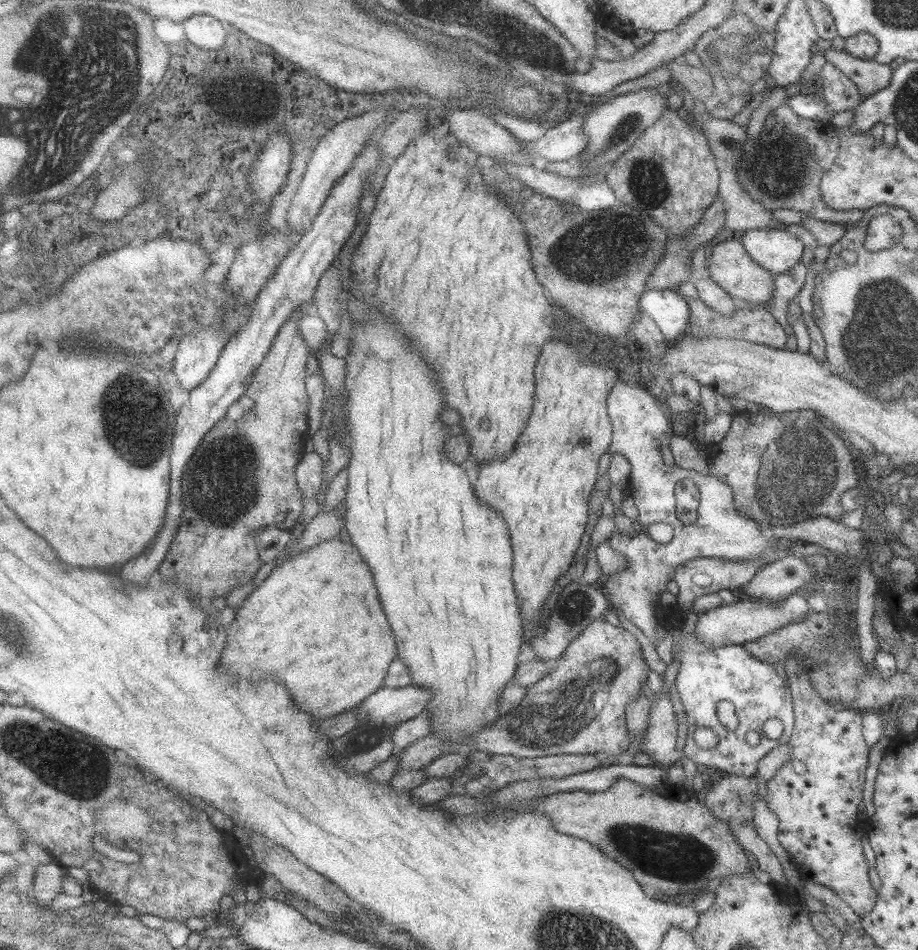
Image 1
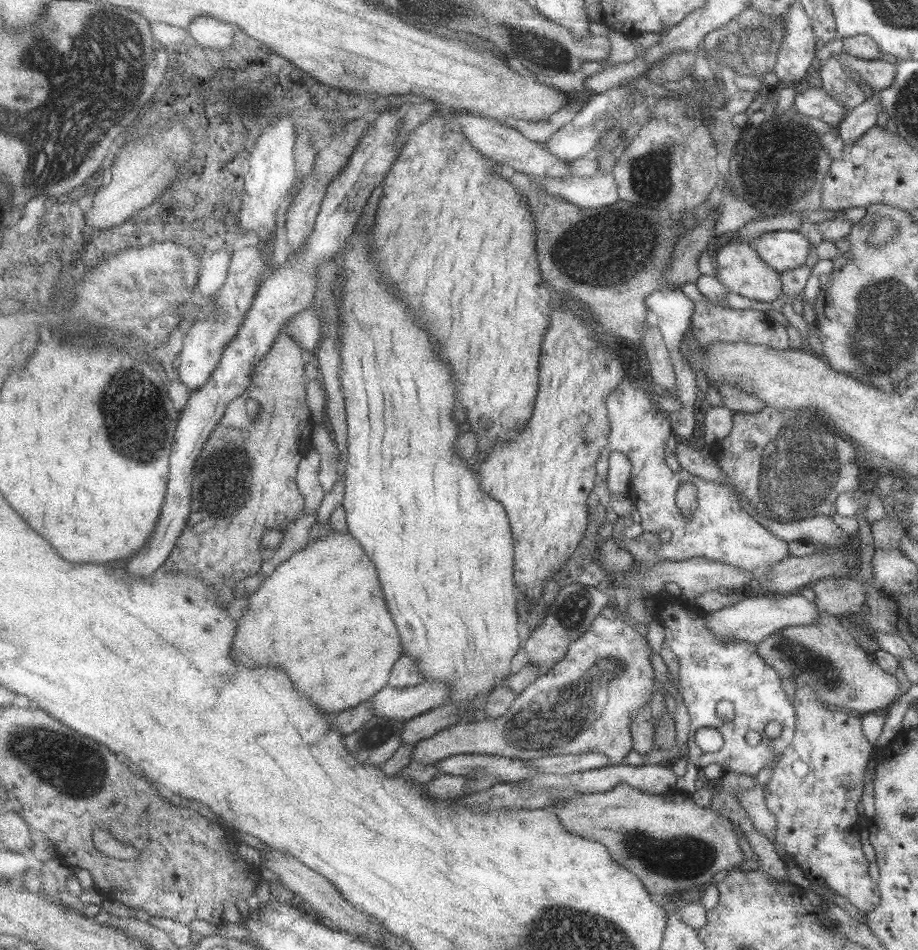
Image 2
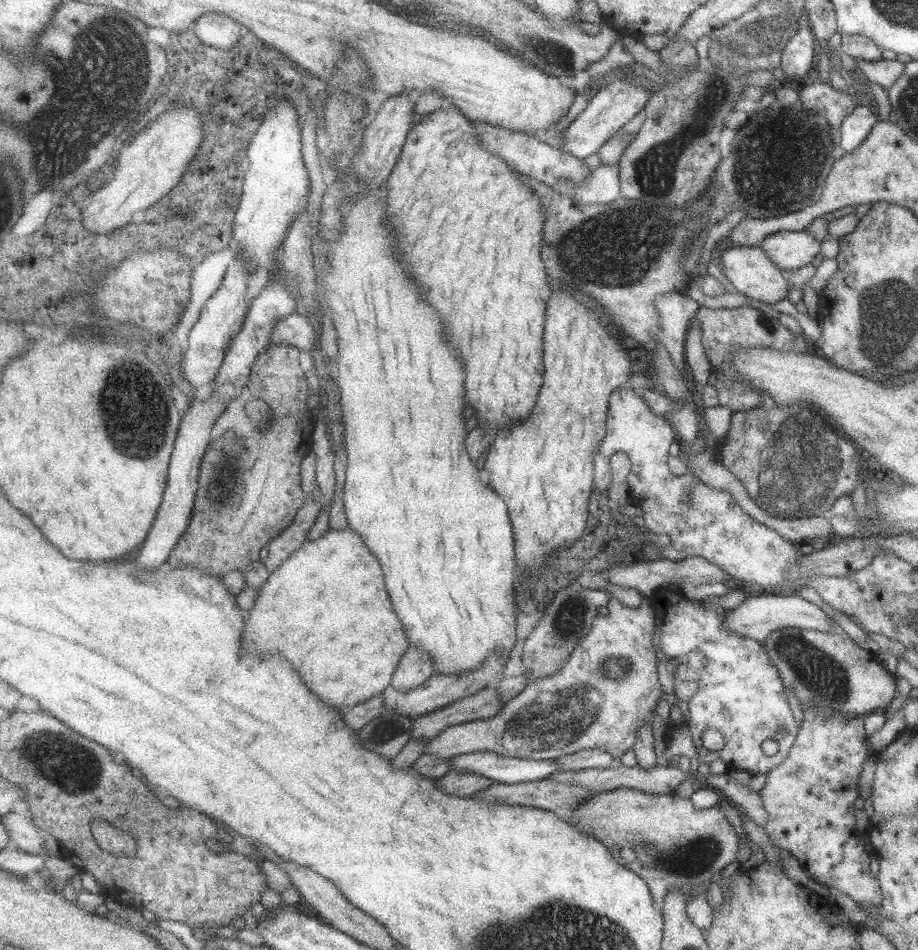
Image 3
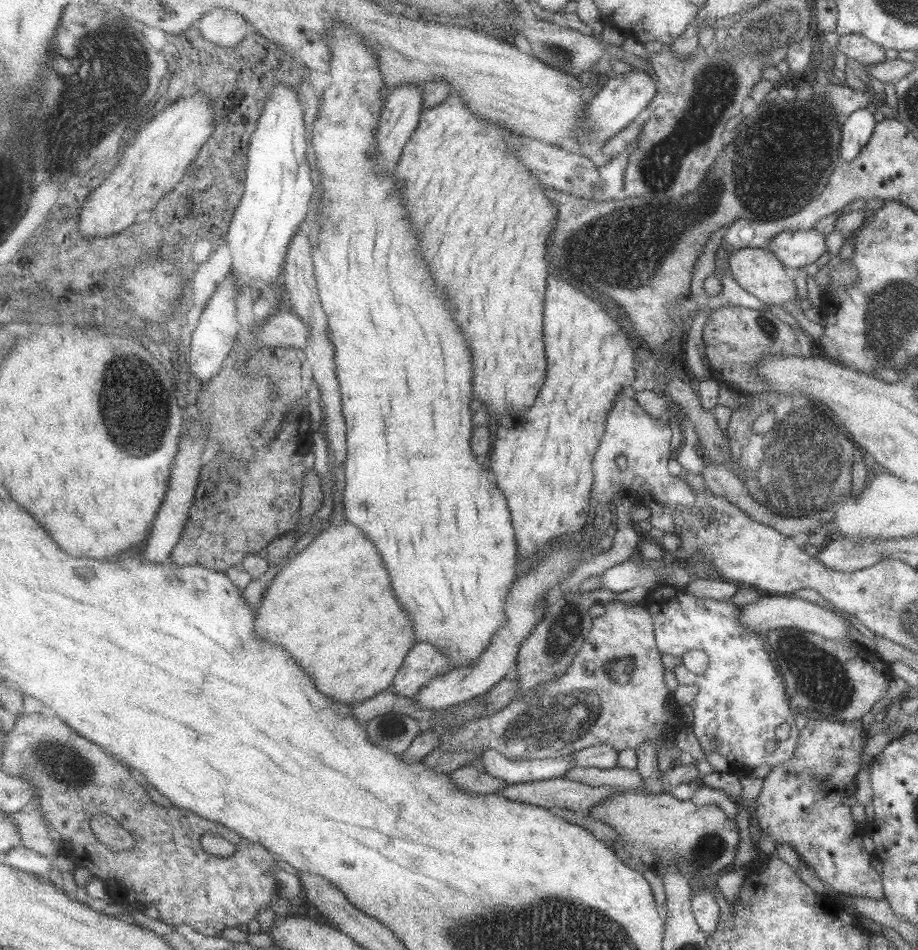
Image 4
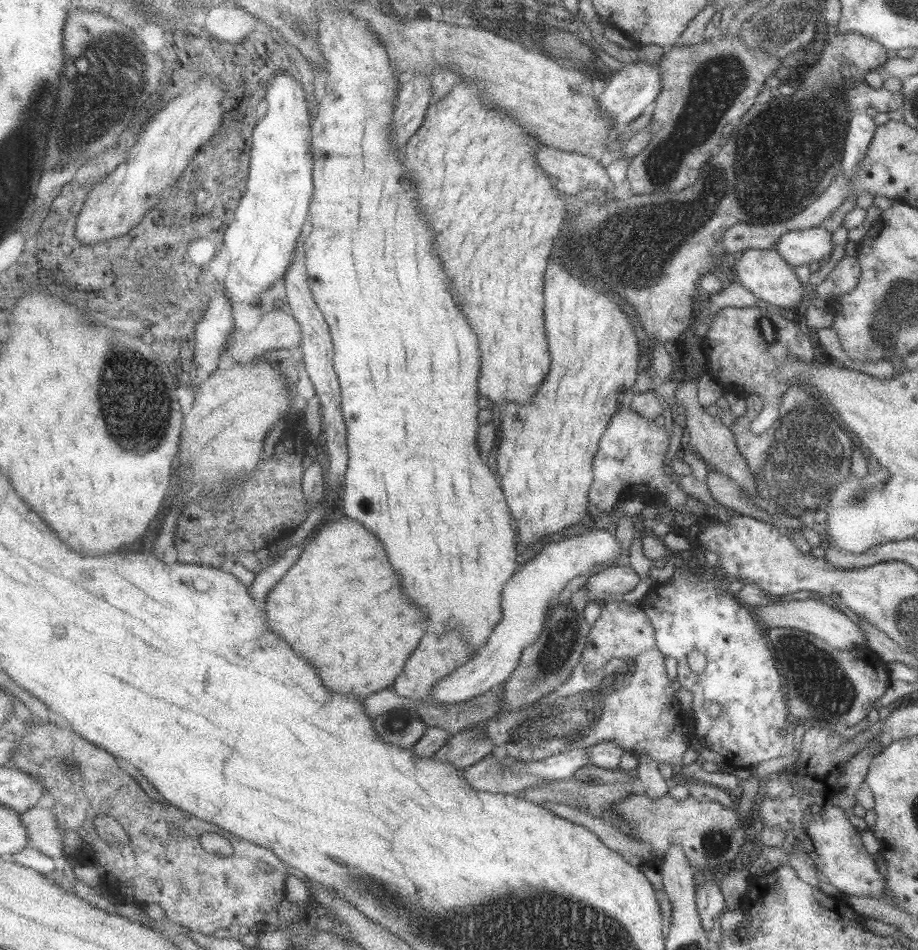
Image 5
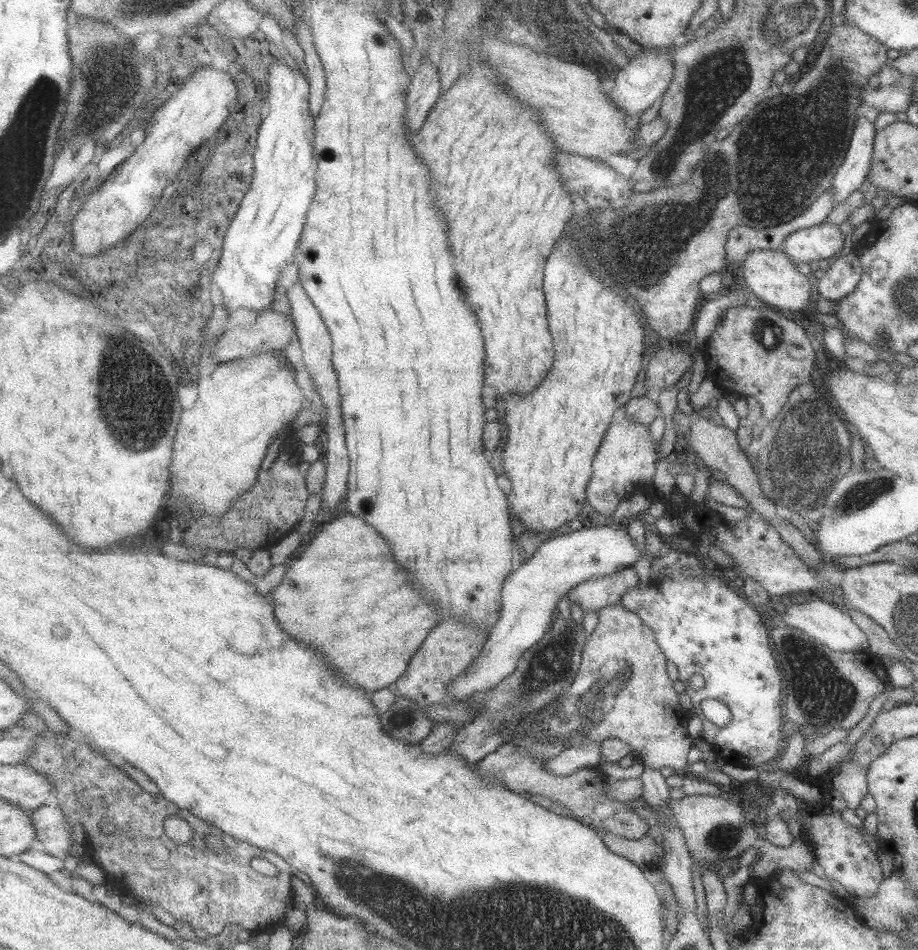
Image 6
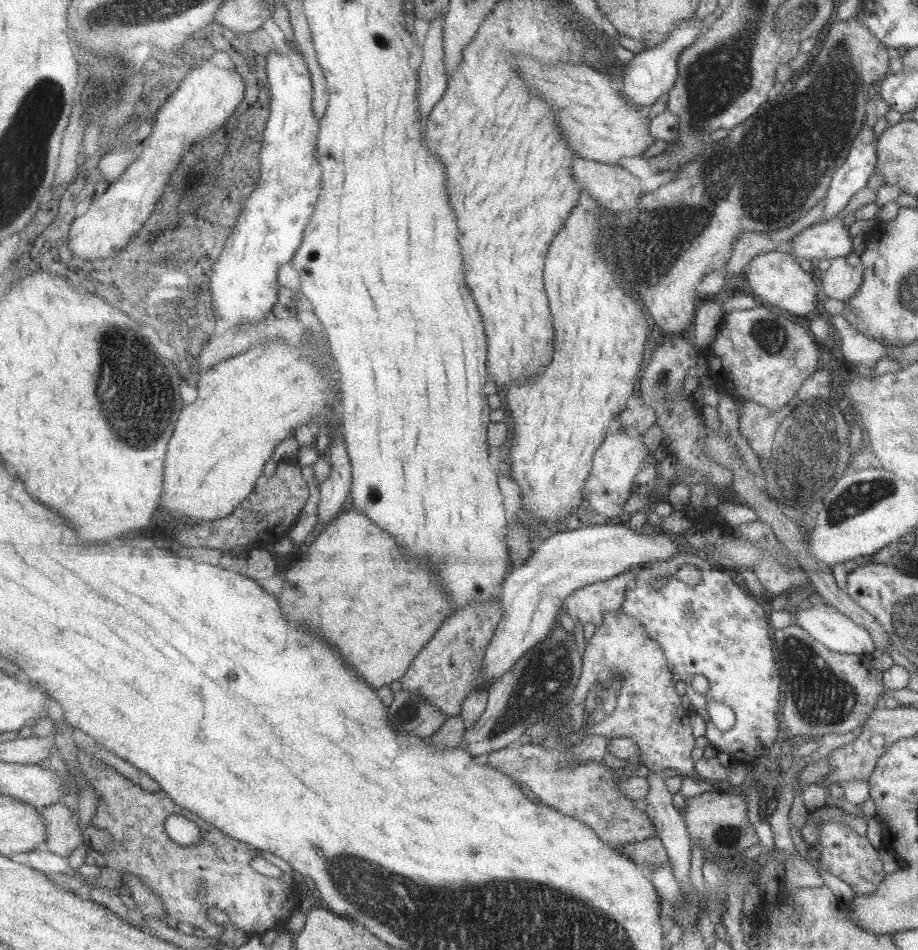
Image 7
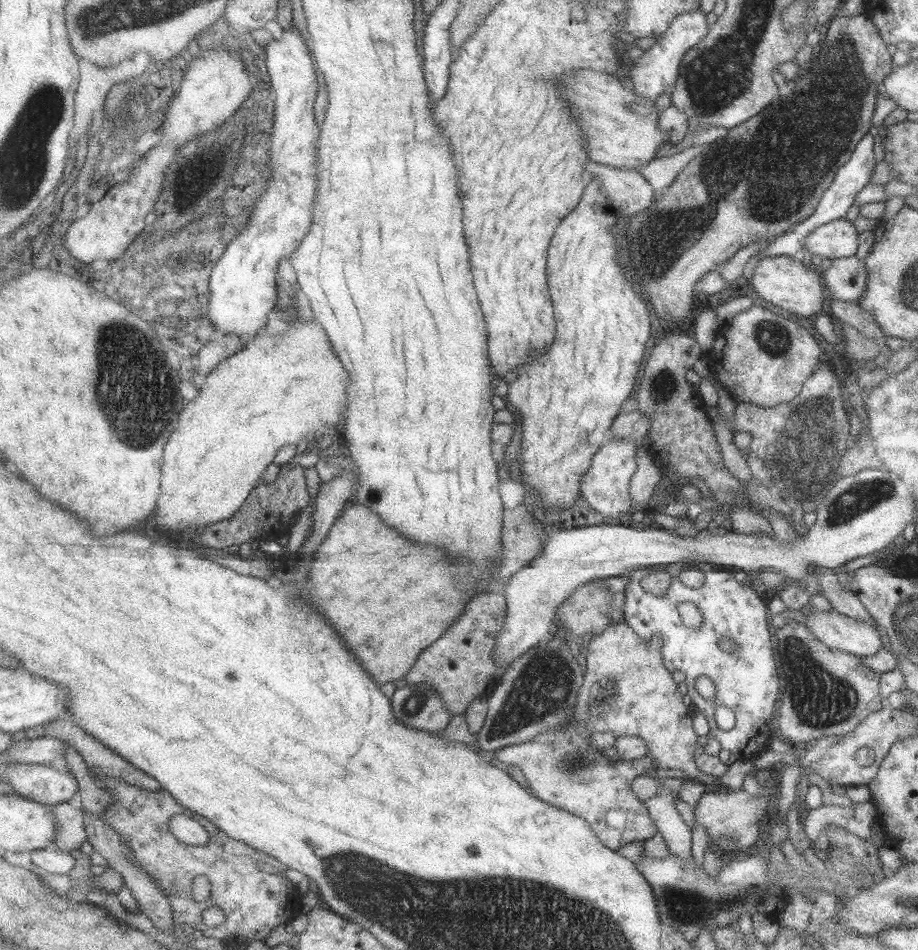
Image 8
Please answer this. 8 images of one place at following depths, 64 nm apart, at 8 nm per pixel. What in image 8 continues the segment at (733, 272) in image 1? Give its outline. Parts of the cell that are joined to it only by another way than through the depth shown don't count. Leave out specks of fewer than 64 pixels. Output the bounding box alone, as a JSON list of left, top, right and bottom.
[748,256,823,317]

